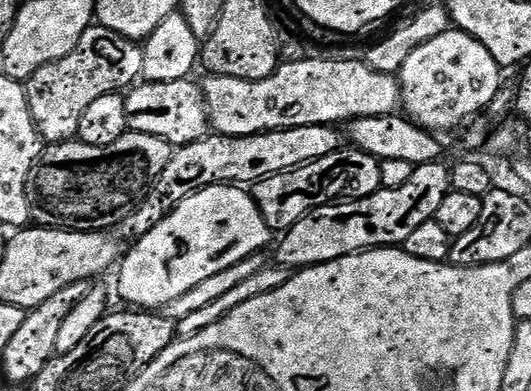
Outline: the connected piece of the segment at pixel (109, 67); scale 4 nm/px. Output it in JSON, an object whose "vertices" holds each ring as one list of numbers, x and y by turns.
{"vertices":[[93,23,82,35,82,39,78,39,78,47,73,53,34,71,34,75,24,86,30,103,30,115,34,115,34,123,41,138,48,143,76,141,80,136,82,115,101,95,120,93,135,86,141,80,143,58,143,48,137,42,118,35,118,31,110,31,98,23]]}

